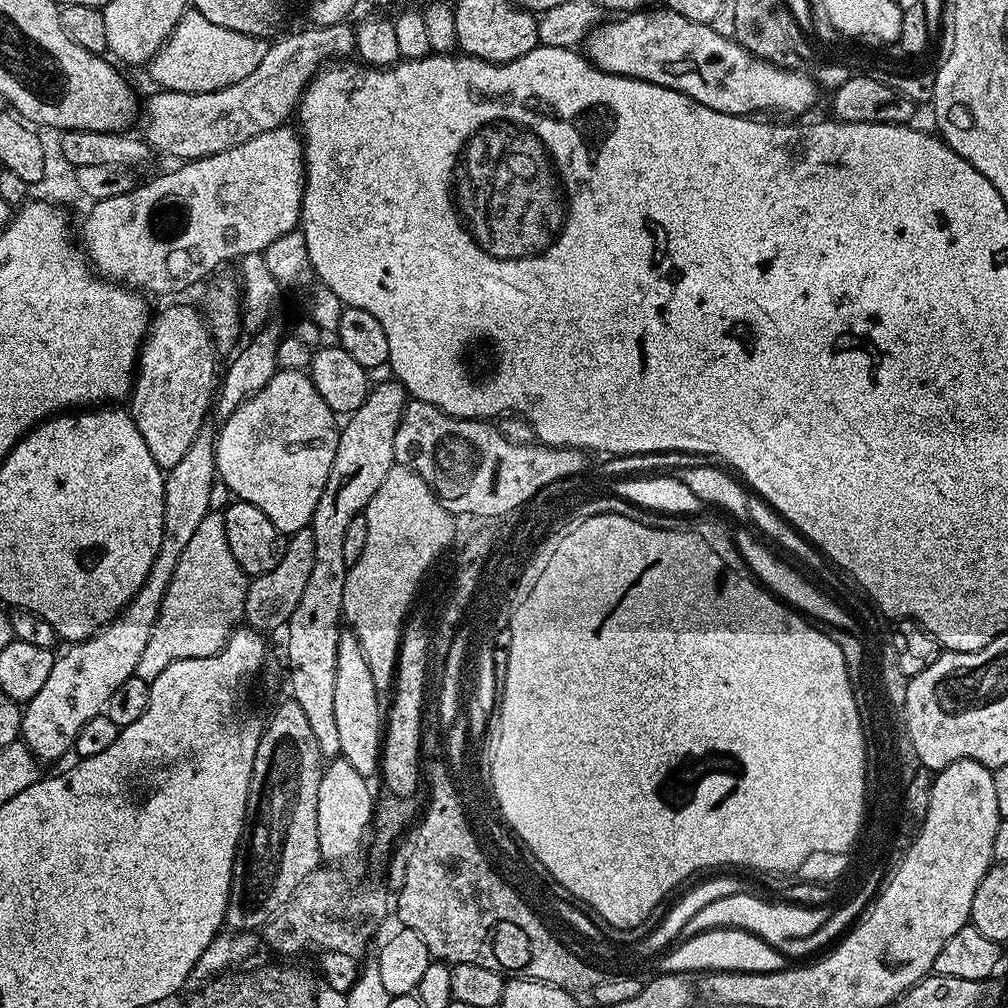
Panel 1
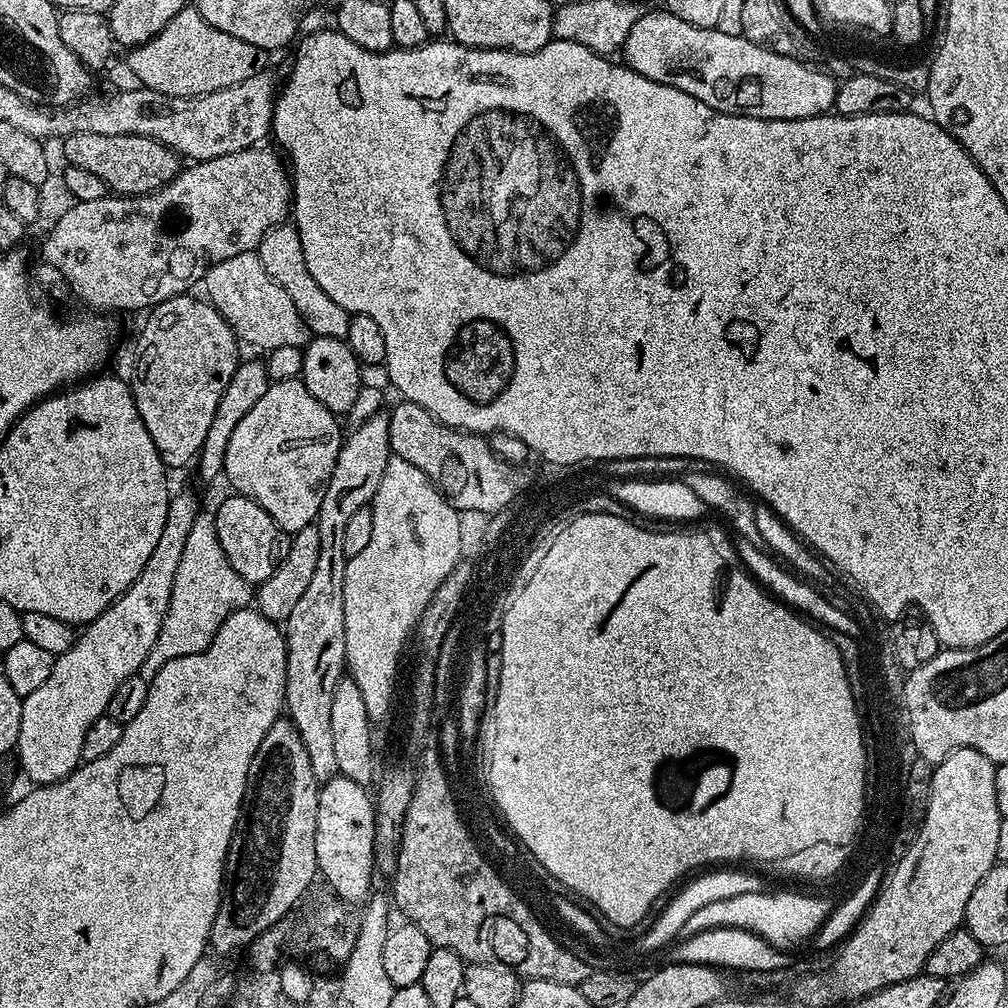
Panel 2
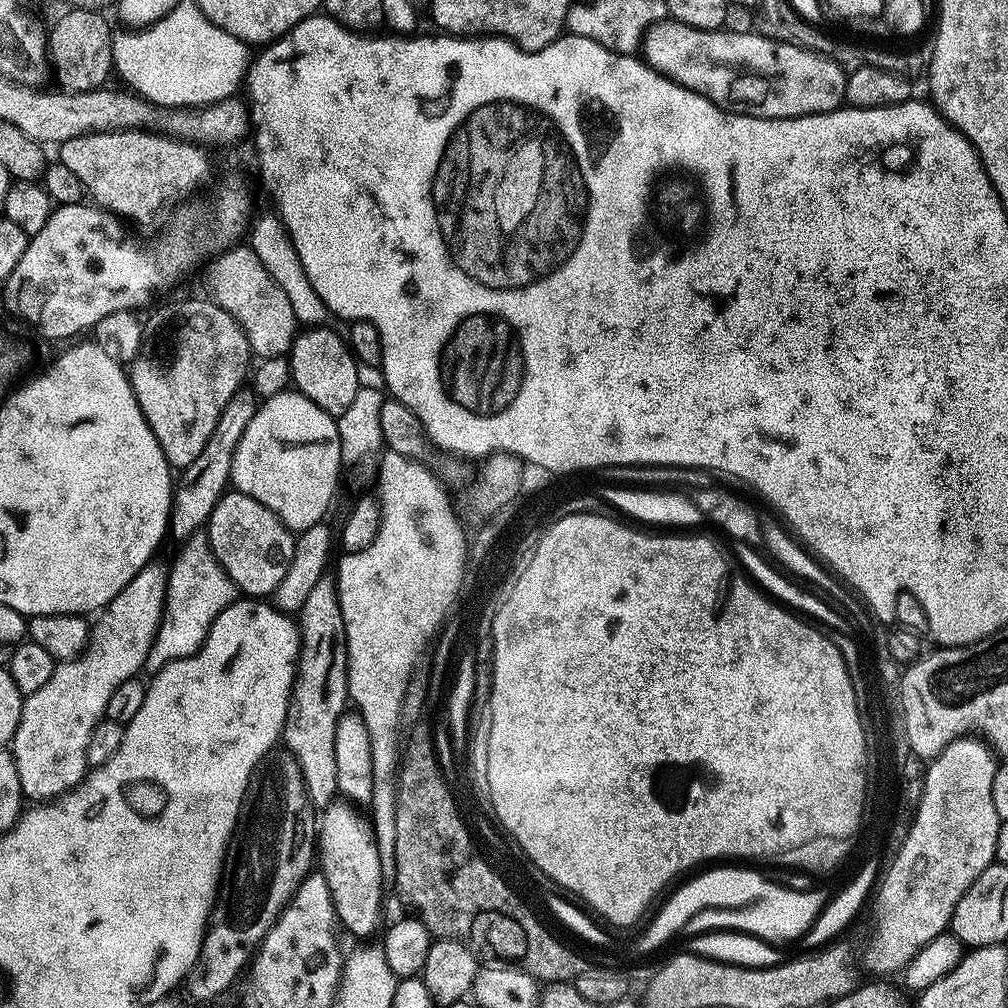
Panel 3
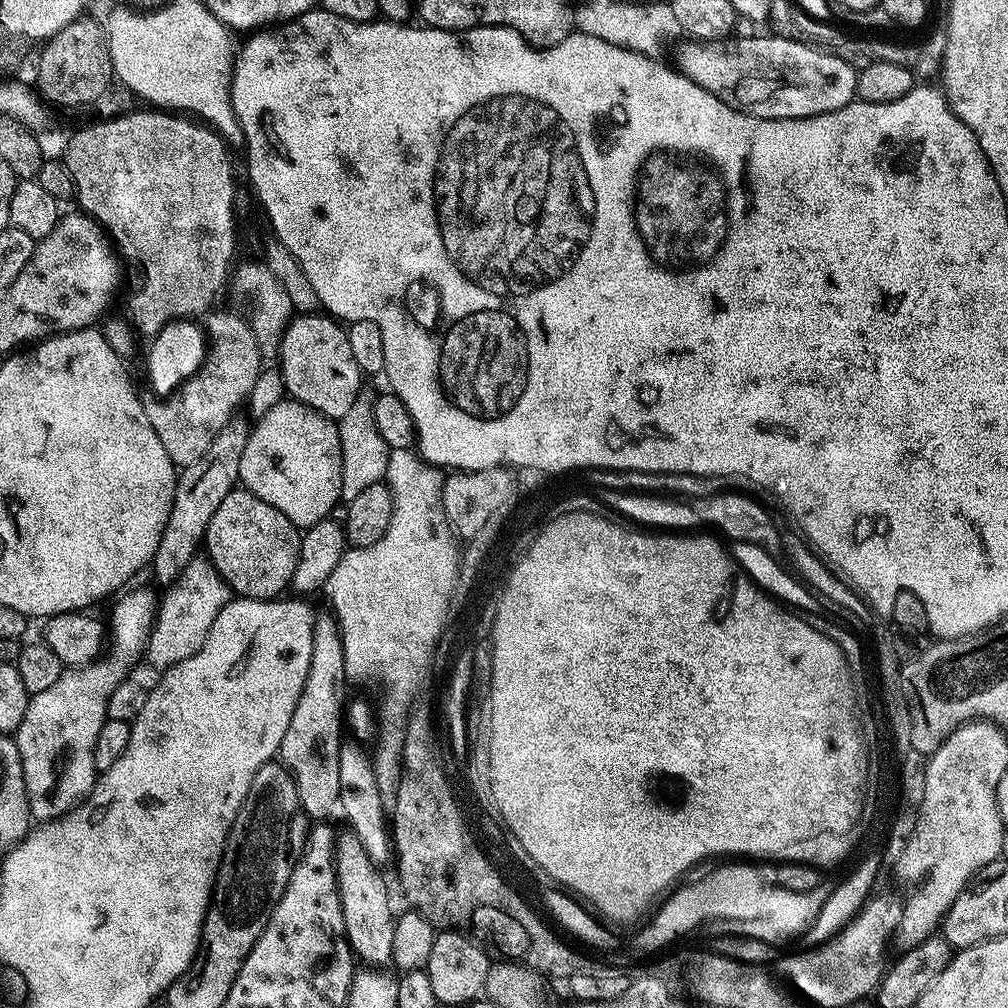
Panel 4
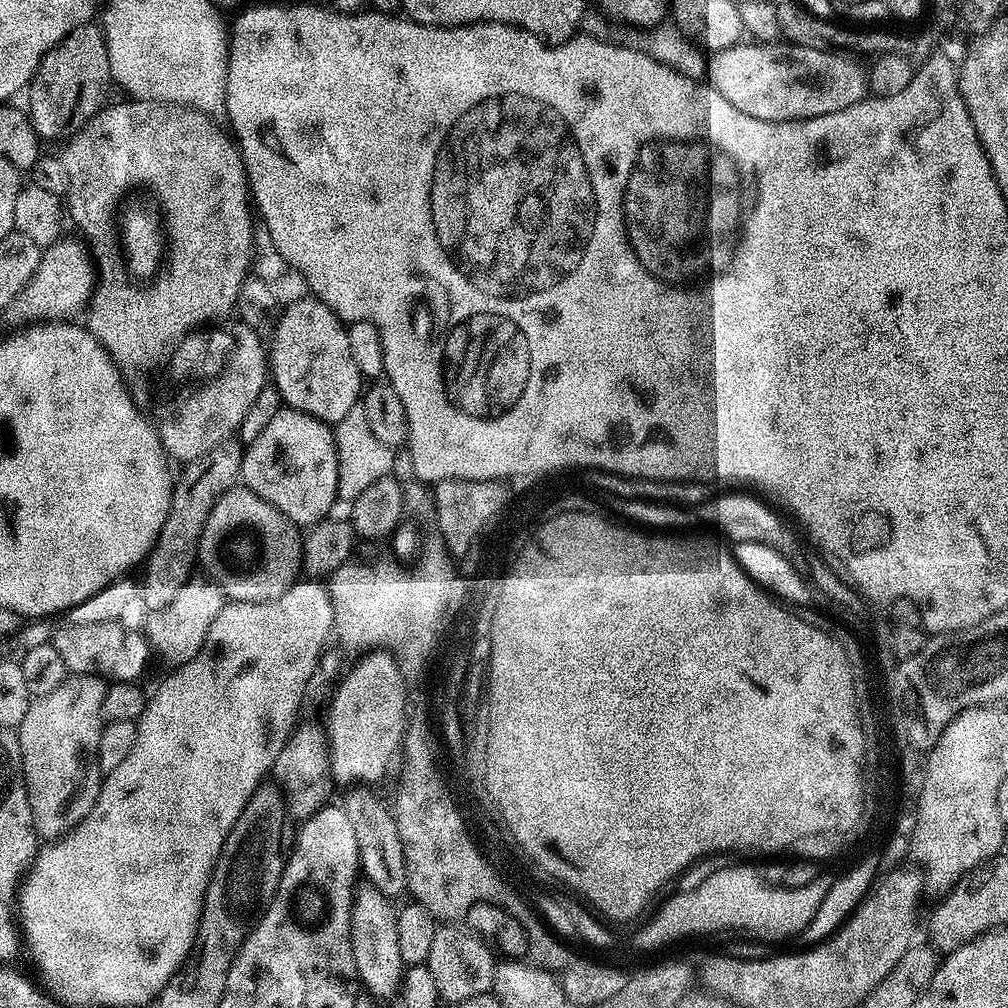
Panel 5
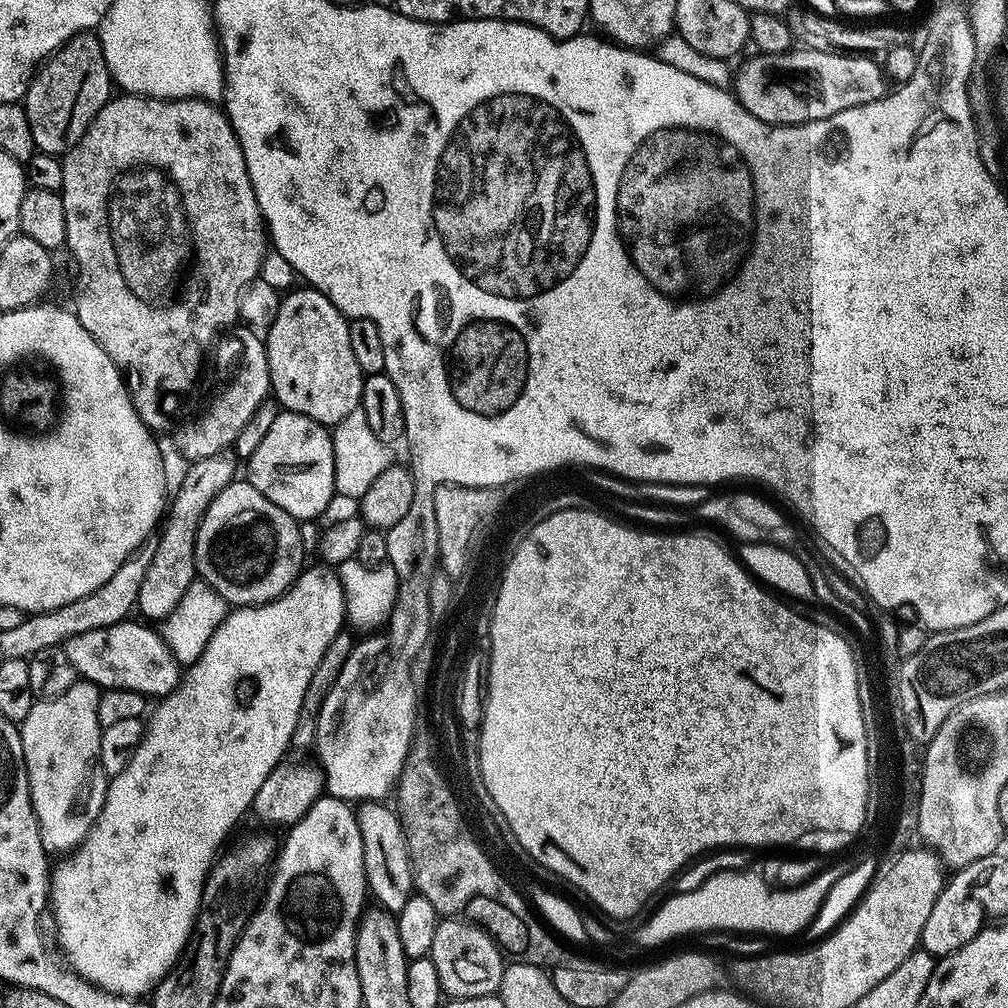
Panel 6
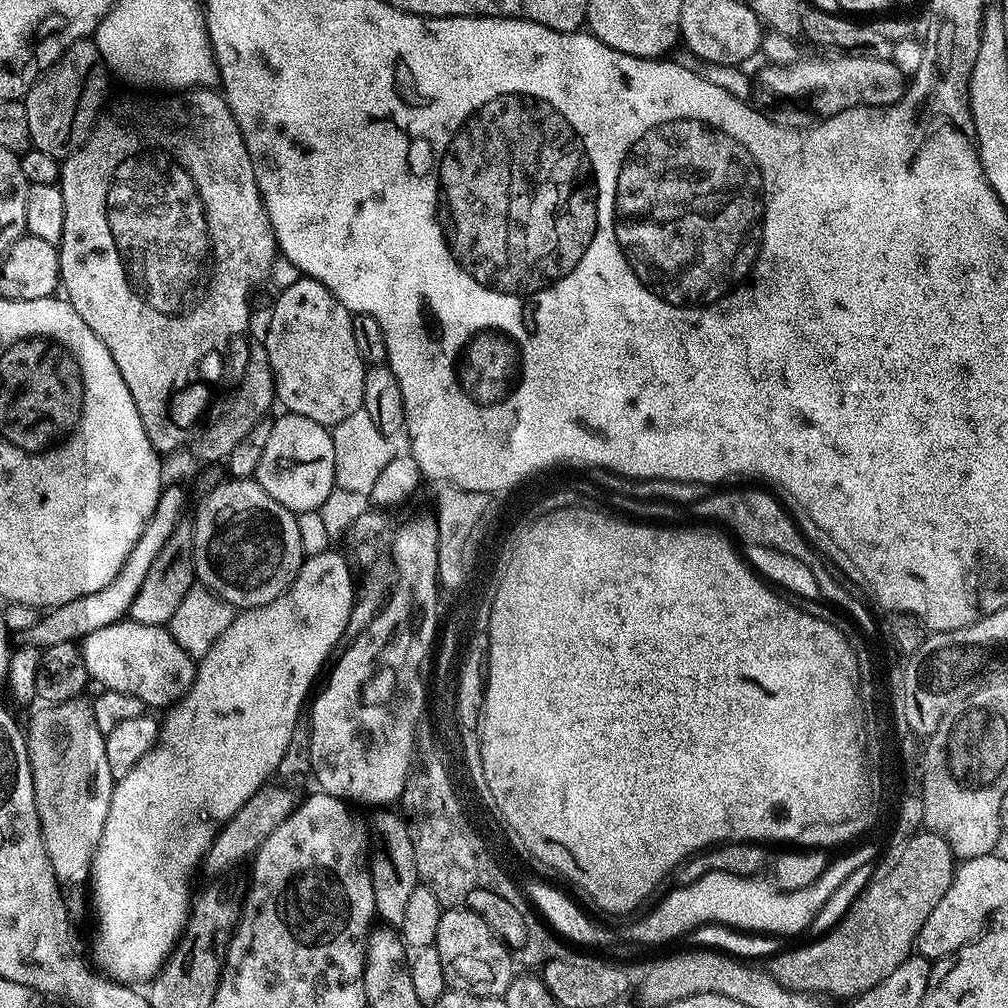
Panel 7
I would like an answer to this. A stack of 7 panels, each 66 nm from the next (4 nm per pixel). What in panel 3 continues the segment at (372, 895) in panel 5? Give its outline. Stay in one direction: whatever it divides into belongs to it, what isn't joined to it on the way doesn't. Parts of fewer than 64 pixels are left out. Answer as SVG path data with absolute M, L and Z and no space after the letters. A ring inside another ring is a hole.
M333 802L323 809L318 820L318 868L326 878L326 886L332 895L332 905L336 911L337 921L348 932L360 938L368 938L380 920L380 902L384 898L386 886L382 882L382 862L378 862L376 836L367 815L360 816L361 809L351 803Z

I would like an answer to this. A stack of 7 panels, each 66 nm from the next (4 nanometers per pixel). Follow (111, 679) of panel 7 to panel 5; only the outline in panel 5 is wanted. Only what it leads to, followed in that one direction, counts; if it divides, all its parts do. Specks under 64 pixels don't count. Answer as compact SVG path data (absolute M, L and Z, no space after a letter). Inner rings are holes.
M65 622L56 633L51 633L50 643L54 650L66 662L69 673L72 674L109 674L111 679L139 681L144 672L144 663L150 657L147 639L143 635L136 636L133 640L124 641L124 632L121 625L116 622L82 622L73 624Z

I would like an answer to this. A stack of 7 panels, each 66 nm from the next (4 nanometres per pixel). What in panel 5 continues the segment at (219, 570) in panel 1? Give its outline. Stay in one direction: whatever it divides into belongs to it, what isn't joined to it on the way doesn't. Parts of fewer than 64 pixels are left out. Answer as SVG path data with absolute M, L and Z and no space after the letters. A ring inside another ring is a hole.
M211 578L196 579L189 579L188 583L180 587L178 594L170 598L165 608L149 615L148 632L146 631L148 647L155 655L157 652L168 666L190 662L190 658L194 658L194 654L202 650L206 636L210 634L210 626L226 603L223 590Z

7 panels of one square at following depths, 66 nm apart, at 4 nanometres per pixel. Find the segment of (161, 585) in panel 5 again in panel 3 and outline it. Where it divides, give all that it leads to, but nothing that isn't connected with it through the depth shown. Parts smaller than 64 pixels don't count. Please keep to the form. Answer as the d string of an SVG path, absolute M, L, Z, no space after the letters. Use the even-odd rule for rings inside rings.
M245 386L236 391L234 398L226 402L218 418L218 426L214 426L214 434L210 434L210 442L206 442L202 454L198 454L198 458L194 458L194 462L179 473L170 513L170 530L174 536L176 534L177 541L187 540L207 525L209 514L229 487L234 450L242 434L246 434L246 426L250 426L250 418L254 418L257 407L258 397L251 387Z

